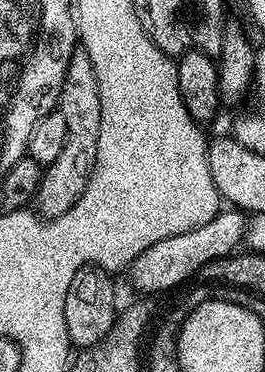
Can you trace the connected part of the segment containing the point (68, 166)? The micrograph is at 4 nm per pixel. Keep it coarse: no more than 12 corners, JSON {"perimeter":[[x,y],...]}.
{"perimeter":[[71,53],[57,113],[61,152],[39,181],[56,218],[85,192],[97,160],[101,96],[93,64]]}

